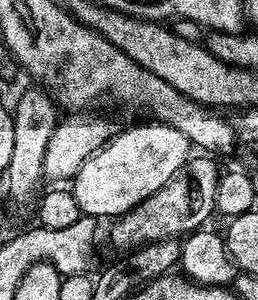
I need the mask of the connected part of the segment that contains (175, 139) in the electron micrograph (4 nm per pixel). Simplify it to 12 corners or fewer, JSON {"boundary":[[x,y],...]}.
{"boundary":[[170,126],[118,129],[71,180],[82,215],[116,219],[189,161]]}

